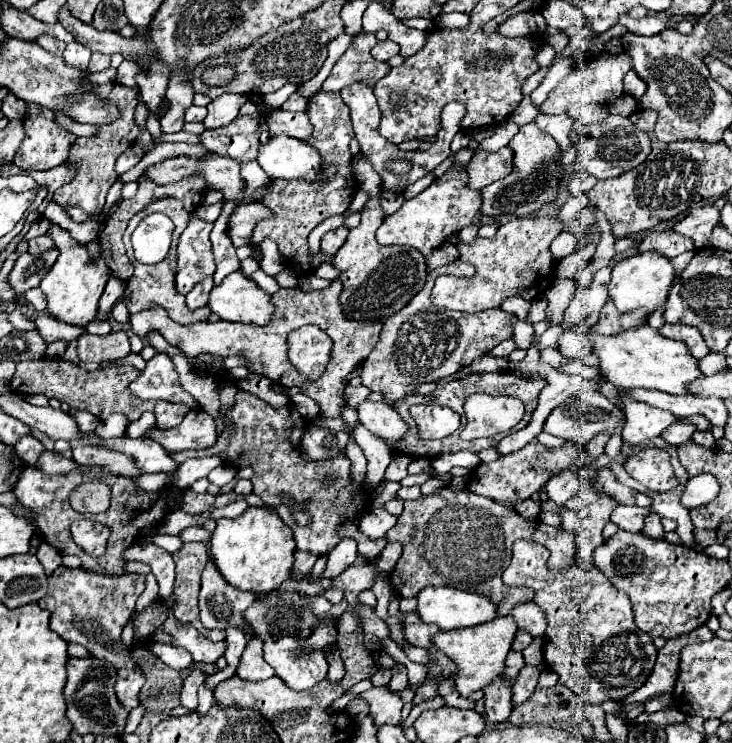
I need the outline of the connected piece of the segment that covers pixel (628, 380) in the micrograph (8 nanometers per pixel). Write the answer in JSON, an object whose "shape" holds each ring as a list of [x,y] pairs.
{"shape":[[[648,323],[638,329],[624,329],[616,335],[600,335],[590,331],[592,353],[600,359],[600,375],[606,377],[616,387],[644,387],[658,389],[670,395],[684,395],[686,383],[700,377],[698,361],[688,353],[682,341],[672,341],[662,337]]]}

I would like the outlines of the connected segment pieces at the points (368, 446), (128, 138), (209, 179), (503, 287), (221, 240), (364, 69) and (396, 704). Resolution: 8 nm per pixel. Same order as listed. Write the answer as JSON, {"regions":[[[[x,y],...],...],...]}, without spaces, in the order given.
{"regions":[[[[358,425],[354,431],[354,441],[360,445],[368,459],[368,471],[366,471],[366,487],[380,487],[384,483],[384,471],[388,467],[390,459],[390,449],[386,447],[384,441],[374,437],[368,429]]],[[[108,83],[108,85],[94,85],[90,87],[90,93],[108,101],[108,103],[114,103],[120,111],[118,119],[108,123],[108,125],[100,125],[96,135],[92,137],[78,137],[74,143],[72,143],[72,149],[68,153],[68,165],[72,165],[76,169],[76,177],[62,185],[60,189],[54,191],[54,201],[58,201],[62,207],[64,205],[76,205],[76,207],[82,207],[88,215],[92,217],[98,217],[102,213],[102,207],[104,207],[104,199],[106,199],[106,193],[108,189],[116,183],[116,171],[114,171],[114,163],[116,159],[130,147],[134,145],[134,141],[138,139],[140,135],[140,127],[134,119],[134,111],[136,111],[136,105],[138,105],[138,87],[126,87],[126,85],[120,85],[120,83]]],[[[206,153],[204,157],[178,155],[178,157],[172,157],[172,159],[164,159],[162,163],[150,165],[144,171],[144,177],[154,181],[156,185],[168,185],[168,183],[178,183],[178,181],[184,181],[184,179],[198,177],[198,179],[206,181],[208,189],[222,191],[224,199],[242,199],[244,191],[246,191],[246,181],[240,175],[240,163],[234,161],[234,159],[228,159],[228,157],[220,157],[216,153]]],[[[526,217],[512,219],[498,227],[492,239],[478,237],[474,245],[458,243],[460,259],[476,267],[472,279],[460,279],[452,275],[437,277],[432,289],[432,303],[440,309],[476,313],[490,307],[498,307],[506,297],[520,295],[524,299],[540,297],[552,283],[554,259],[550,255],[552,239],[562,231],[562,223],[552,217]]],[[[224,201],[222,203],[222,213],[214,221],[214,229],[210,233],[210,241],[212,241],[212,249],[214,249],[214,257],[216,257],[216,273],[214,273],[214,283],[216,285],[228,273],[232,273],[234,269],[240,269],[236,249],[234,249],[232,241],[228,241],[228,215],[232,213],[234,207],[238,207],[238,203],[234,203],[234,201]]],[[[374,33],[358,35],[346,49],[346,53],[332,67],[328,79],[322,83],[322,91],[340,93],[340,89],[348,85],[354,83],[376,85],[378,79],[386,77],[390,73],[390,65],[374,61],[374,57],[370,55],[374,45],[376,45]]],[[[372,687],[370,691],[358,695],[356,699],[364,699],[370,705],[370,713],[374,717],[376,727],[380,727],[384,723],[388,723],[388,725],[400,723],[400,711],[402,711],[404,703],[388,687]]]]}

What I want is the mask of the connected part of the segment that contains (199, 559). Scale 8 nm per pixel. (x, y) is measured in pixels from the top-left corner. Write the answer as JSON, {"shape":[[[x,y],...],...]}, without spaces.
{"shape":[[[184,543],[180,551],[174,555],[176,563],[176,581],[174,581],[174,595],[176,607],[174,615],[178,623],[192,623],[204,637],[212,641],[222,641],[222,631],[204,629],[198,617],[198,593],[200,593],[200,575],[204,565],[208,563],[208,547],[204,543]]]}

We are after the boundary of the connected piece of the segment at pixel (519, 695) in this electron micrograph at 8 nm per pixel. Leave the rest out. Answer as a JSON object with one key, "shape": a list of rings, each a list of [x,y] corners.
{"shape":[[[526,665],[520,675],[518,675],[518,681],[514,683],[512,687],[512,703],[514,705],[522,705],[524,701],[528,701],[528,697],[534,693],[536,689],[536,681],[538,681],[538,675],[540,675],[542,669],[536,669],[536,667],[530,667]]]}

